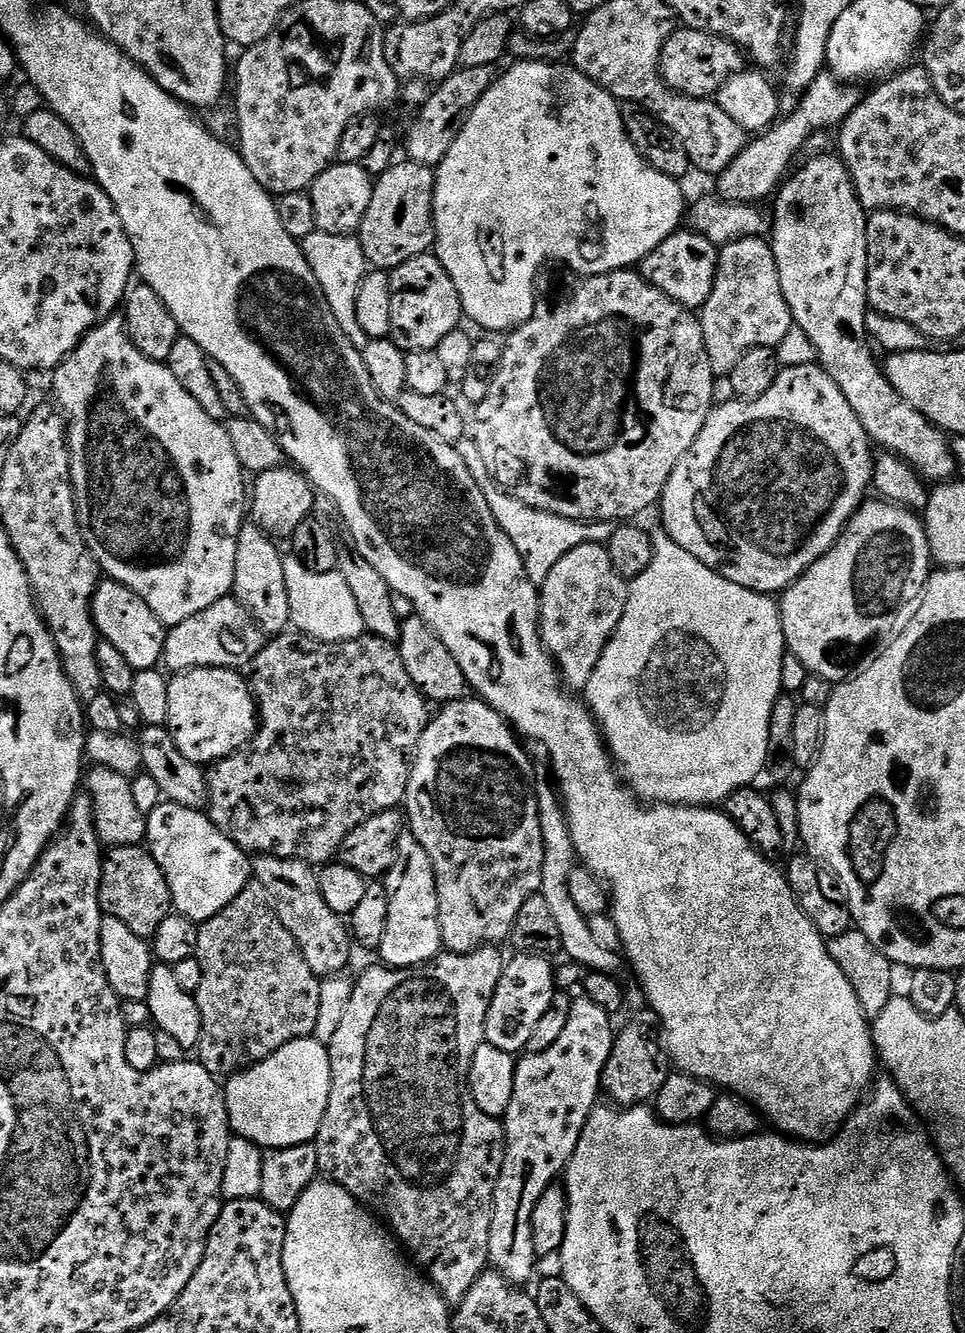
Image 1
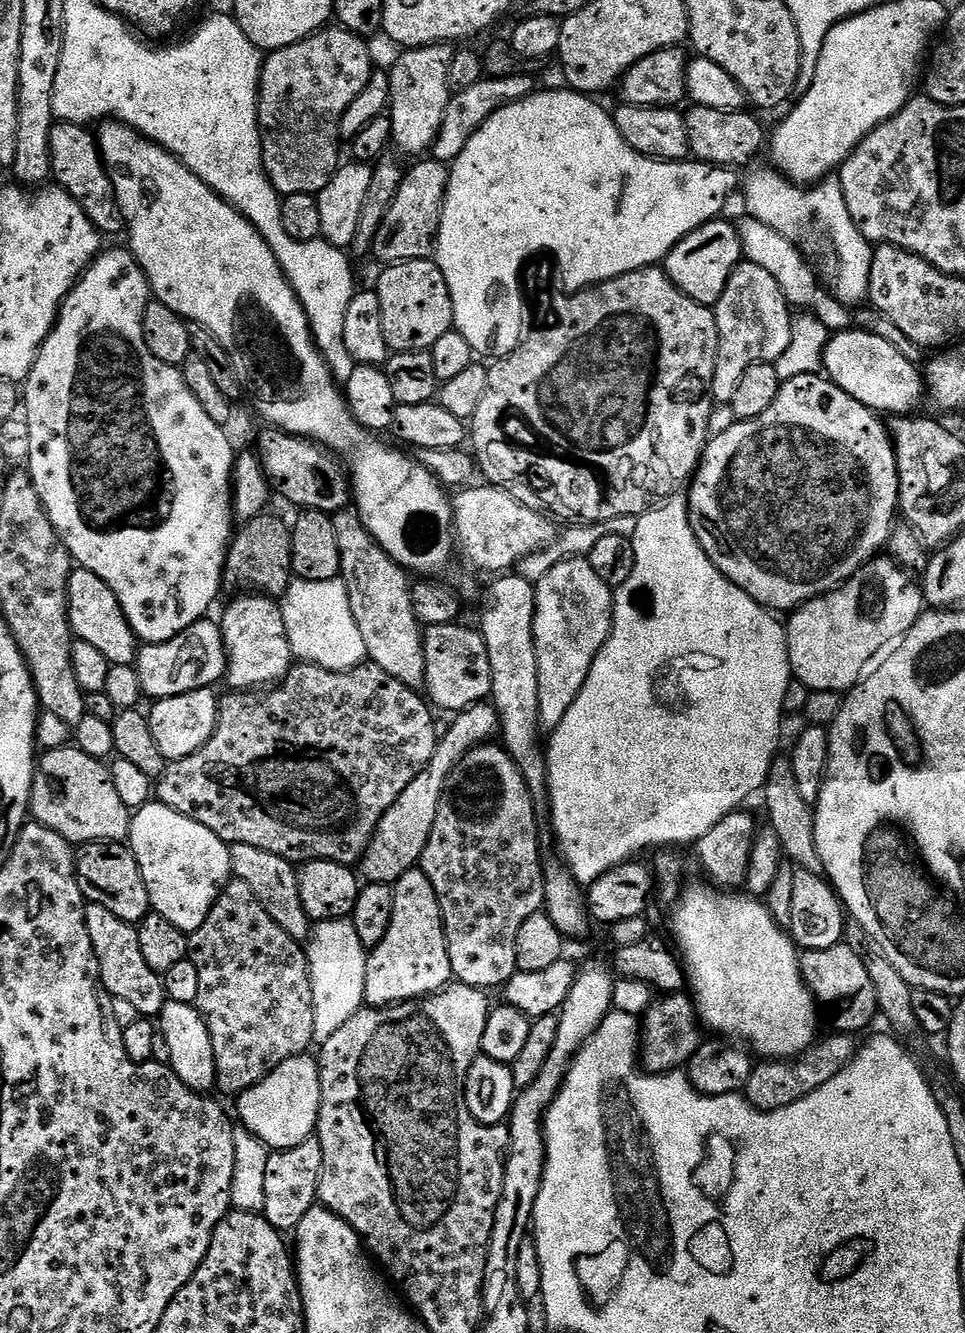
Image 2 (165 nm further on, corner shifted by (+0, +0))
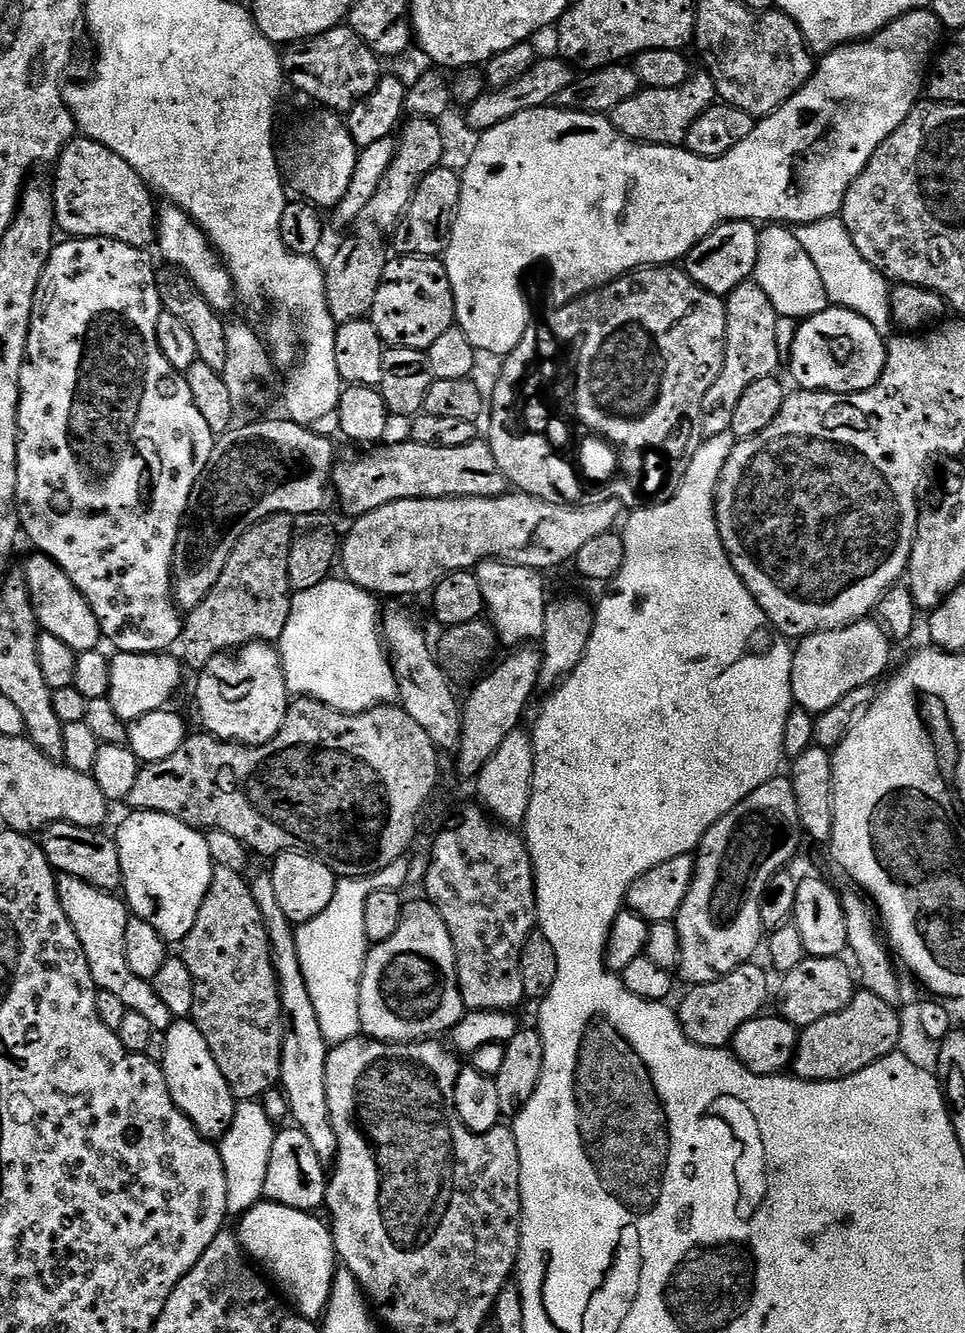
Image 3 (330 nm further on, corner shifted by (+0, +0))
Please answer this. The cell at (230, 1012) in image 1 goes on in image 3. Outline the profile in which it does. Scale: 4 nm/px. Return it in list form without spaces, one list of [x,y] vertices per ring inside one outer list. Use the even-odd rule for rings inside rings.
[[[213,867],[210,890],[202,898],[202,910],[194,918],[194,930],[182,941],[183,948],[186,970],[194,978],[192,1023],[202,1030],[237,1101],[260,1100],[280,1083],[286,1021],[266,922],[244,872]]]

